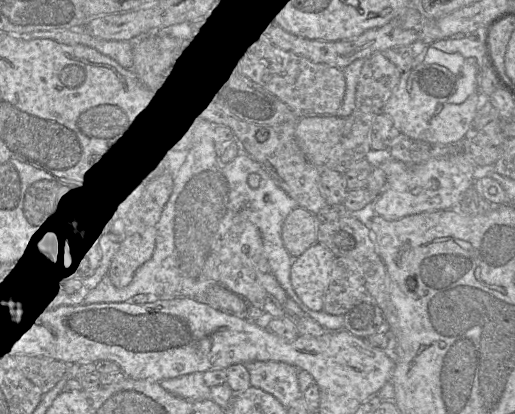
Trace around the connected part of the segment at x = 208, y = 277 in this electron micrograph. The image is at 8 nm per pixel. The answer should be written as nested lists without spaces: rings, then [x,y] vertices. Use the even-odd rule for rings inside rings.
[[[197,120],[197,126],[194,145],[188,152],[185,167],[175,176],[173,192],[157,224],[156,247],[152,258],[123,289],[116,288],[111,279],[105,277],[86,297],[84,304],[128,302],[138,294],[154,295],[159,300],[203,297],[209,288],[218,285],[218,256],[222,240],[235,223],[247,220],[259,230],[271,271],[287,295],[327,332],[342,330],[344,315],[310,310],[291,284],[291,268],[295,258],[284,246],[282,228],[287,216],[298,207],[297,203],[276,184],[260,163],[247,154],[238,155],[229,163],[221,162],[215,148],[216,124]],[[251,174],[260,177],[257,189],[248,184]]]

